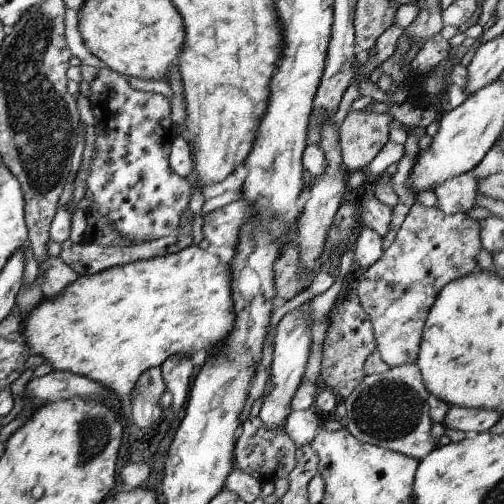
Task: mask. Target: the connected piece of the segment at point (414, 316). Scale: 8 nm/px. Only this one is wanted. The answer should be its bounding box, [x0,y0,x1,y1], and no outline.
[359,201,483,369]

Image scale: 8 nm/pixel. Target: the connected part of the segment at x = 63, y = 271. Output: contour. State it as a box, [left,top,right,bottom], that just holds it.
[40,257,79,297]

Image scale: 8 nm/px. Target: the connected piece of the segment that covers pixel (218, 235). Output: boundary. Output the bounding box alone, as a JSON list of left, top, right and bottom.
[202,198,255,250]

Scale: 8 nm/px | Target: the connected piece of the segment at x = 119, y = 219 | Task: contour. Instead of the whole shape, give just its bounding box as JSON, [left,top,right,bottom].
[86,68,193,244]

